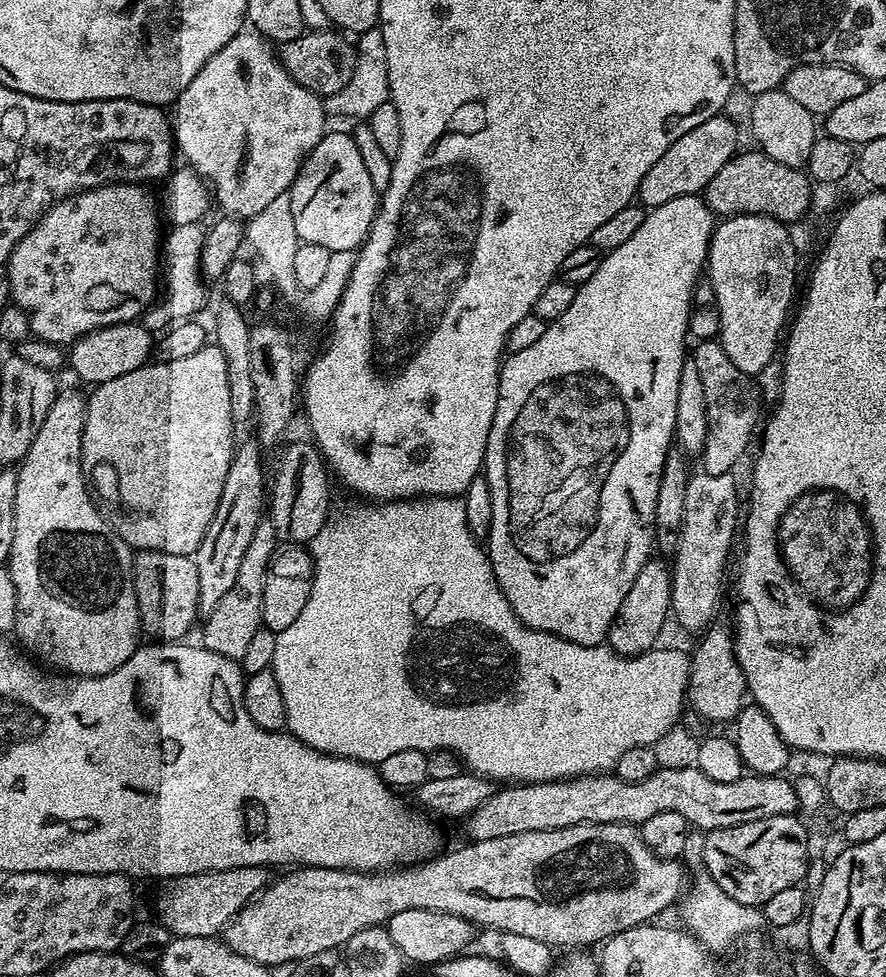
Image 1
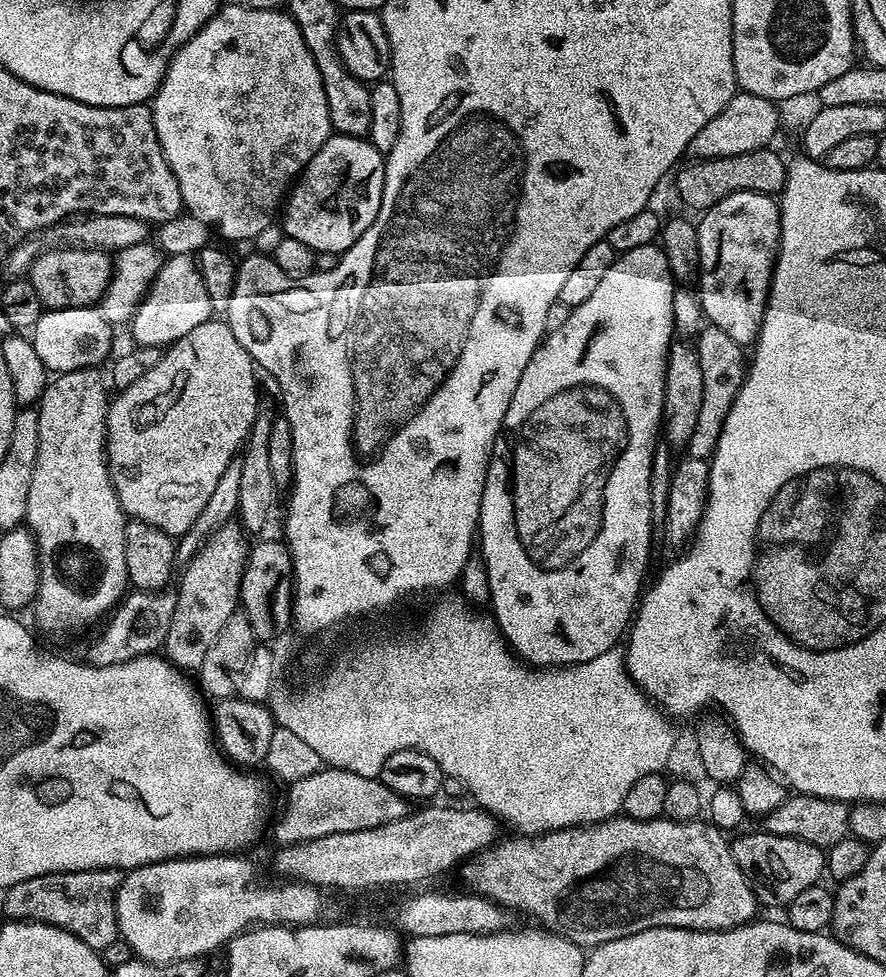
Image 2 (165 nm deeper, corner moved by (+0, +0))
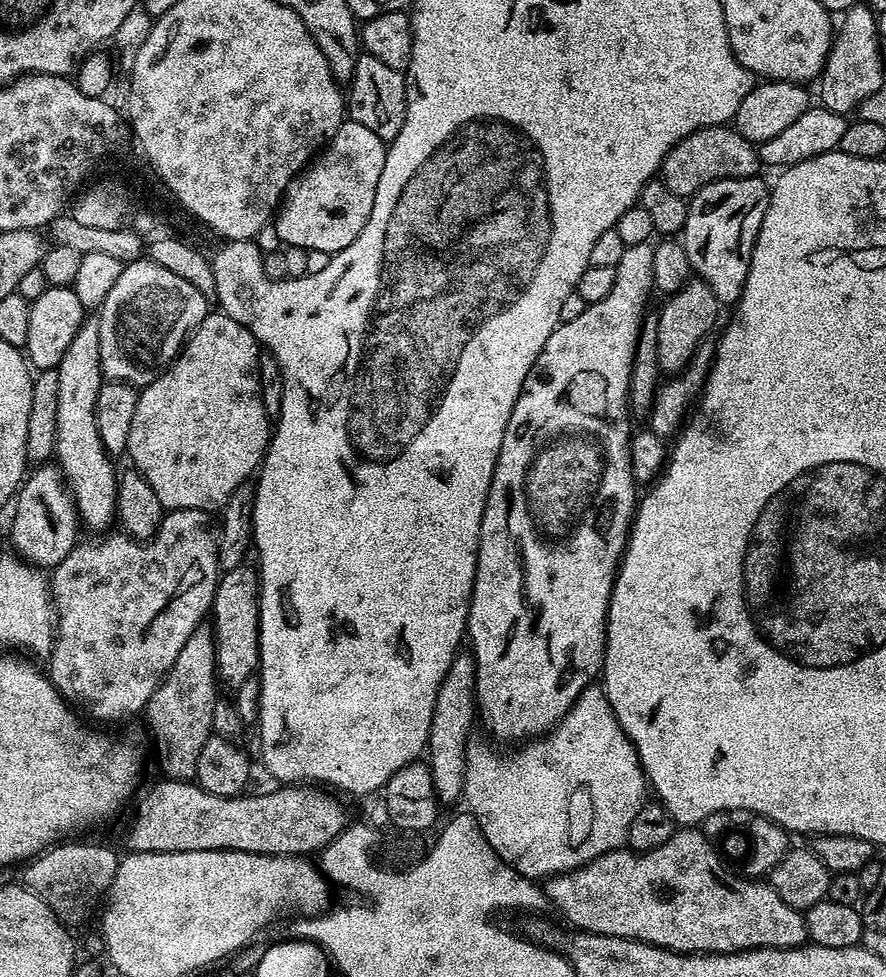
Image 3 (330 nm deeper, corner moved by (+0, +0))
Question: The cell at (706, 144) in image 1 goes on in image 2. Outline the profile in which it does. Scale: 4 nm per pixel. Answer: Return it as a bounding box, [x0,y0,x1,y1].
[688,91,780,160]

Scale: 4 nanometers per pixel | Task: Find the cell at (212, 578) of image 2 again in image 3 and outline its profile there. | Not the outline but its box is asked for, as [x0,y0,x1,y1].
[146,626,218,781]

